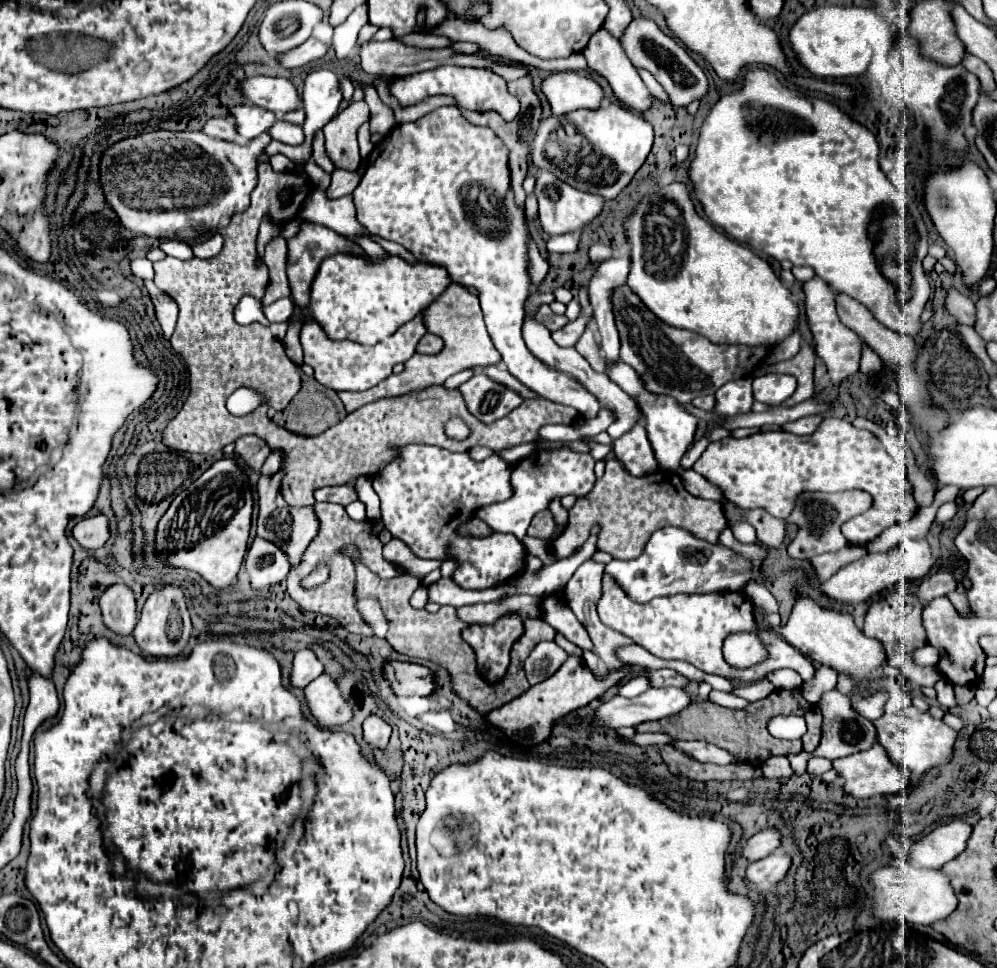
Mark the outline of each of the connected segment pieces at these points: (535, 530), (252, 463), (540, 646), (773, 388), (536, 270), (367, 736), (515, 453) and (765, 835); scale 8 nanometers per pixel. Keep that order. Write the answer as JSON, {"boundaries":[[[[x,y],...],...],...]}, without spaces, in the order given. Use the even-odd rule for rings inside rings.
{"boundaries":[[[[548,510],[538,512],[532,518],[532,524],[528,528],[528,534],[530,536],[536,536],[536,538],[556,538],[558,536],[558,530],[556,530],[556,524],[552,520],[552,514]]],[[[242,436],[236,440],[236,454],[242,456],[252,470],[260,472],[264,458],[270,454],[270,446],[258,436]]],[[[538,642],[530,658],[524,662],[524,672],[530,684],[550,678],[566,660],[566,652],[556,642]]],[[[766,374],[754,378],[754,398],[764,404],[780,404],[796,390],[796,378],[788,374]]],[[[530,240],[530,276],[532,276],[532,284],[542,282],[546,272],[548,272],[548,262],[538,254],[538,248],[536,248],[534,240]]],[[[372,714],[364,720],[364,740],[368,744],[378,744],[378,748],[386,748],[392,734],[392,726],[384,722],[380,716]]],[[[520,444],[516,448],[510,448],[508,452],[498,452],[498,456],[502,456],[504,460],[508,462],[518,462],[518,460],[524,460],[528,454],[532,456],[536,452],[536,444]]],[[[766,828],[766,830],[754,834],[754,836],[746,842],[746,846],[744,846],[744,856],[746,856],[750,862],[760,860],[760,858],[772,854],[772,852],[780,846],[780,840],[782,840],[782,836],[780,836],[780,832],[778,832],[776,828]]]]}

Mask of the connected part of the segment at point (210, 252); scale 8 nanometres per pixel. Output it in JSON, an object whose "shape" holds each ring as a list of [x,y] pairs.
{"shape":[[[212,236],[212,238],[204,240],[204,242],[192,244],[194,256],[198,256],[198,258],[212,258],[212,256],[216,256],[220,252],[220,248],[222,248],[222,244],[220,244],[218,236]]]}

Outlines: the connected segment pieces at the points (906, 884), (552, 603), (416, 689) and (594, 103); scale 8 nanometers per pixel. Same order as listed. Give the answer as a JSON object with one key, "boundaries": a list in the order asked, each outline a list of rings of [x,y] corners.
{"boundaries":[[[[902,862],[902,866],[886,866],[876,870],[872,874],[872,884],[878,888],[874,914],[882,920],[900,920],[899,922],[930,926],[934,922],[946,920],[958,908],[958,898],[954,894],[950,878],[940,870],[918,868],[910,862]]],[[[550,594],[550,596],[546,596],[542,600],[542,618],[544,618],[544,622],[548,622],[554,630],[564,634],[576,646],[580,646],[584,650],[592,650],[594,648],[592,642],[590,642],[588,632],[576,620],[574,612],[568,608],[568,604],[560,596]]],[[[386,662],[384,672],[398,696],[430,696],[436,688],[436,674],[420,664]]],[[[558,72],[548,76],[542,84],[542,92],[556,116],[564,116],[580,108],[598,110],[604,98],[600,84],[580,72]]]]}

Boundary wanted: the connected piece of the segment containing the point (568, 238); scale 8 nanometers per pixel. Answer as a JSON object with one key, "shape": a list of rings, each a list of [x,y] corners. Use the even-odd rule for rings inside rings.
{"shape":[[[564,234],[564,236],[554,236],[548,240],[548,252],[556,252],[556,254],[568,254],[568,252],[576,252],[578,248],[578,234]]]}

